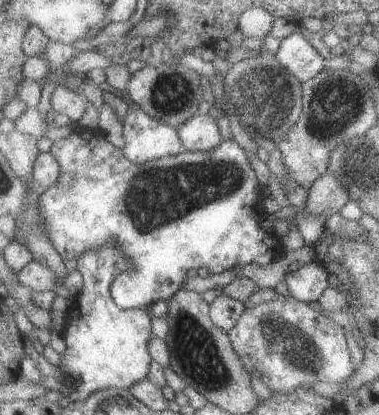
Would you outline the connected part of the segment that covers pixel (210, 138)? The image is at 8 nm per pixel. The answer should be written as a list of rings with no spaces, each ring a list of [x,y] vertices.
[[[197,114],[179,128],[180,137],[187,151],[209,152],[215,150],[224,140],[216,119]]]

